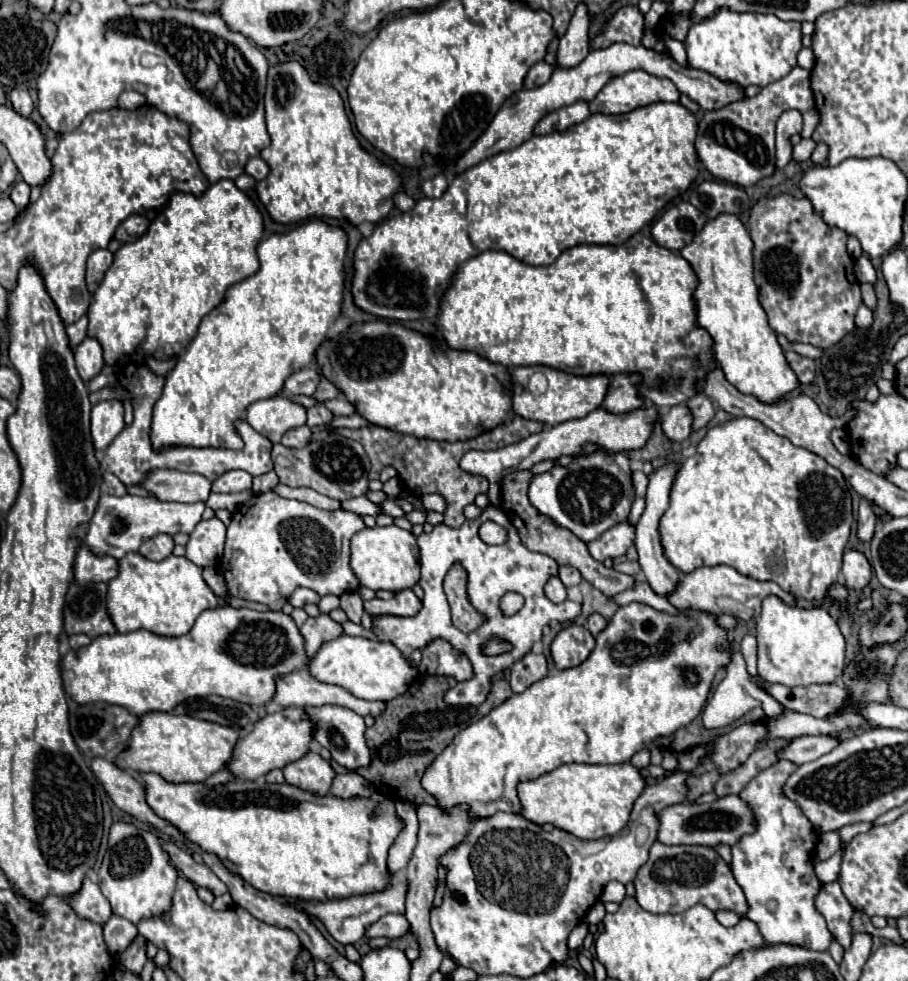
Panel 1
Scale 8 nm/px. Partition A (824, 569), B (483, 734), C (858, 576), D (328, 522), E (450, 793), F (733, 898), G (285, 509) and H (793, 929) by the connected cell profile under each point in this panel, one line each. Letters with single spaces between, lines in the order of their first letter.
A
B E
C
D G
F
H

